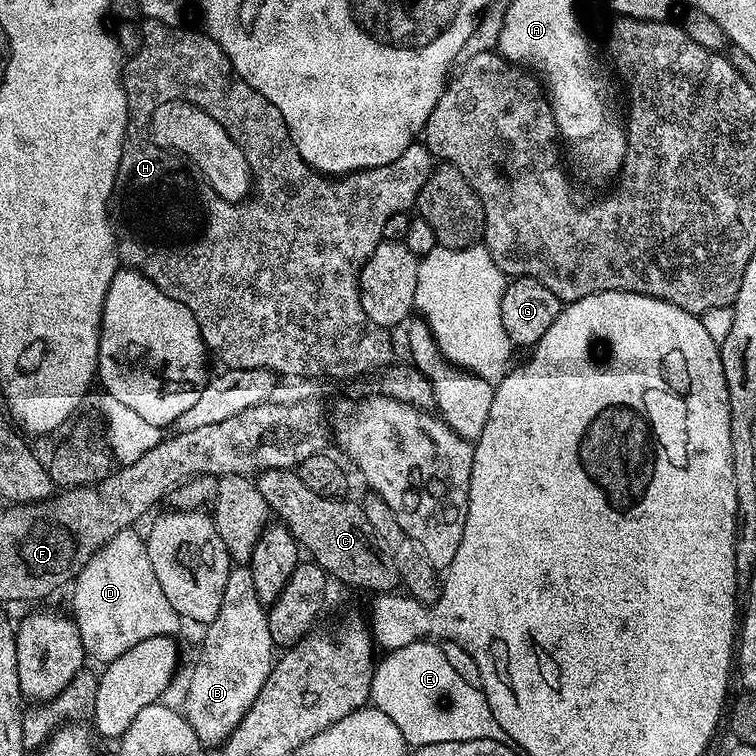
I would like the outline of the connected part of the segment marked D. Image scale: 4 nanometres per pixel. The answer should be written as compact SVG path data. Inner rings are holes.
M135 527L122 530L110 538L85 562L83 568L76 573L74 583L71 585L72 608L74 619L85 653L96 660L101 660L101 665L108 665L114 658L122 658L126 650L138 646L146 638L158 638L159 636L177 635L182 617L180 617L174 606L170 606L170 601L166 599L166 594L162 594L162 586L158 586L158 578L154 578L154 566L150 566L148 557L148 545L145 537L136 533Z

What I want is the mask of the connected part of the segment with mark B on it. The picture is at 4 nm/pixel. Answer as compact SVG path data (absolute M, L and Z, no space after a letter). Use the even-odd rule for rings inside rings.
M247 566L229 567L226 590L222 594L222 606L218 606L218 614L206 625L203 632L204 645L196 656L196 665L193 666L192 677L188 680L188 693L184 696L182 715L188 719L194 734L198 734L201 744L220 746L236 729L238 722L242 722L254 698L258 698L274 663L274 645L270 638L268 613L265 604L260 601L257 591L254 590L254 578Z

